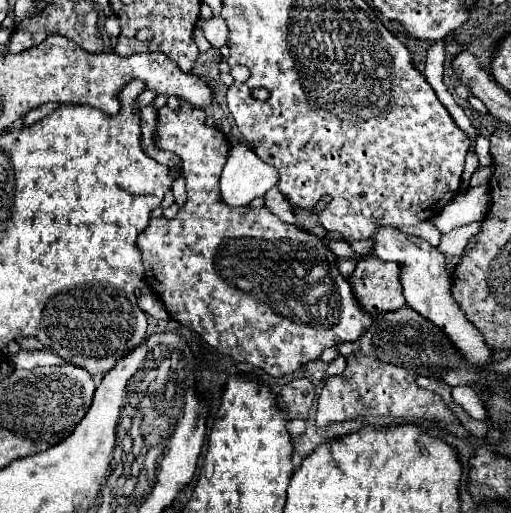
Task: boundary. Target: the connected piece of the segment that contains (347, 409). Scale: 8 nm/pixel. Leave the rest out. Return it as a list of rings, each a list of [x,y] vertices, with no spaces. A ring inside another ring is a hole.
[[[346,357],[348,365],[344,373],[332,375],[326,379],[324,389],[318,399],[318,415],[316,425],[328,425],[334,421],[346,421],[356,419],[364,409],[370,409],[372,415],[390,415],[394,419],[404,421],[422,421],[422,419],[436,419],[442,423],[448,431],[456,435],[466,435],[466,429],[458,423],[458,419],[448,411],[444,401],[426,389],[420,389],[414,381],[414,373],[408,369],[402,369],[398,365],[382,363],[376,357]]]

